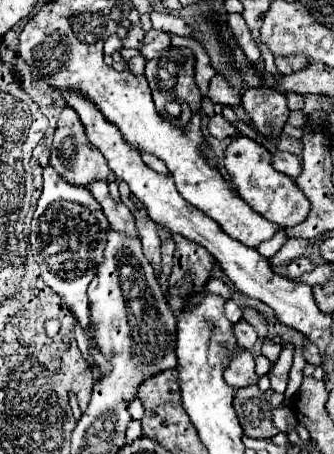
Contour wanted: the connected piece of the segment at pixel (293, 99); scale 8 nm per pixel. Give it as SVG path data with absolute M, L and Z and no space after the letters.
M278 87L278 91L286 97L286 103L288 103L288 109L290 111L300 111L302 107L304 107L304 97L300 97L298 93L290 93L290 91L282 91L280 87Z

